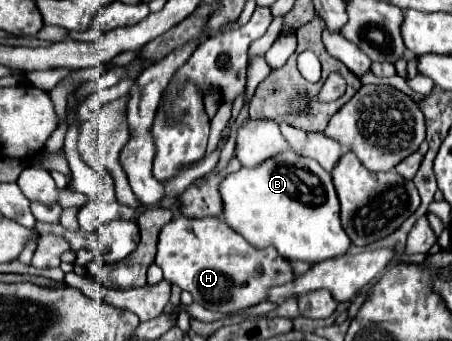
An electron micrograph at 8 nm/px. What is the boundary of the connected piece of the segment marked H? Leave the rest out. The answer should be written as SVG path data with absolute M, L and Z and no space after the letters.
M175 216L169 224L163 226L159 234L159 246L157 246L157 266L163 270L165 280L171 284L177 284L181 290L187 290L193 294L193 300L201 304L207 310L223 312L227 316L235 316L245 308L251 308L259 302L265 302L269 296L269 290L273 286L281 286L287 282L293 282L295 274L291 268L291 262L279 256L275 248L255 248L253 244L247 244L243 236L235 234L221 218L185 218Z

